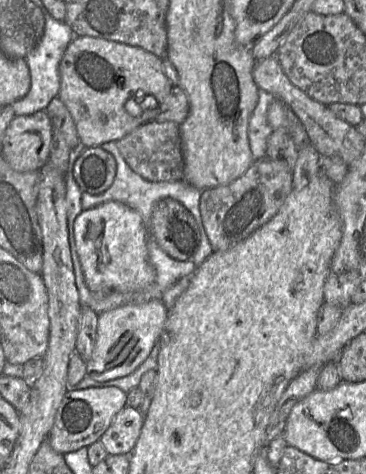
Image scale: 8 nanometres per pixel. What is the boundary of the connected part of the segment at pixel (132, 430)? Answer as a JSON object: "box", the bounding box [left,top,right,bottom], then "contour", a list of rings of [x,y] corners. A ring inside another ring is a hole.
{"box":[99,406,144,455],"contour":[[[125,406],[99,439],[110,455],[130,454],[141,433],[144,415],[139,408]]]}

